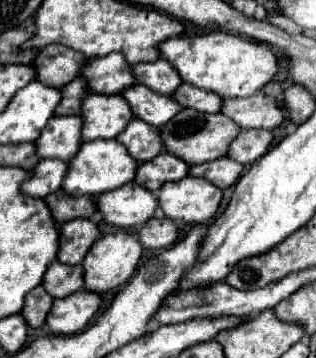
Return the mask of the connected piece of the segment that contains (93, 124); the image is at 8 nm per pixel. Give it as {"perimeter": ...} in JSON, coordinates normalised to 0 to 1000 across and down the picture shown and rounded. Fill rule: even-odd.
{"perimeter":[[[282,263],[256,285],[256,397],[364,385],[415,330],[421,318],[408,313],[408,291],[396,291],[377,263]]]}

